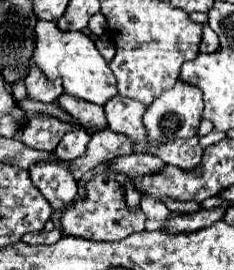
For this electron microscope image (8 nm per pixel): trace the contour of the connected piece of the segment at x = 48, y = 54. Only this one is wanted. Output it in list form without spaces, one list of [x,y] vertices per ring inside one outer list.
[[[37,21],[35,37],[37,37],[37,43],[35,43],[35,53],[31,61],[39,65],[39,69],[47,77],[61,77],[63,89],[69,95],[75,95],[79,99],[85,99],[97,105],[105,105],[111,97],[117,95],[117,79],[89,37],[85,37],[79,31],[63,33],[57,29],[53,21]]]

